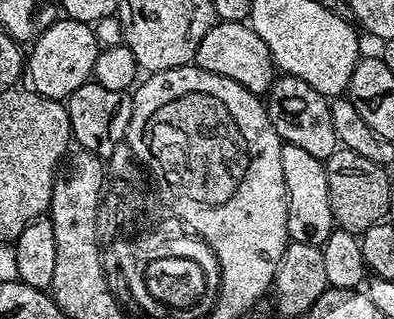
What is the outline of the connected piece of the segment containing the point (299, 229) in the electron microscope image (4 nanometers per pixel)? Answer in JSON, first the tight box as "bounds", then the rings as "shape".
{"bounds":[280,144,335,246],"shape":[[[283,144],[280,151],[280,167],[284,167],[284,183],[286,184],[286,235],[291,242],[308,243],[322,246],[335,231],[332,199],[328,195],[328,175],[323,161],[316,155],[308,155],[295,145]]]}

